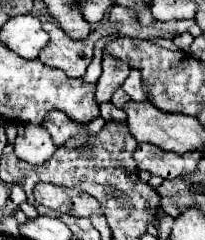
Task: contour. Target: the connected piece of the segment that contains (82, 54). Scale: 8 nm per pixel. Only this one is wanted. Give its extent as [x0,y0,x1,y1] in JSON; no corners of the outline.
[39,22,117,79]

